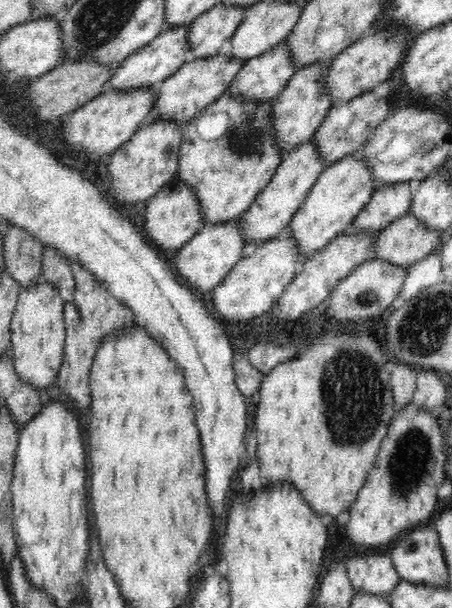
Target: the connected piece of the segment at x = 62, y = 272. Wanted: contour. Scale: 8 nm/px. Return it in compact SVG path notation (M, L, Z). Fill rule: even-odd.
M44 247L42 257L42 276L57 288L65 304L73 303L76 283L69 260L52 247Z

